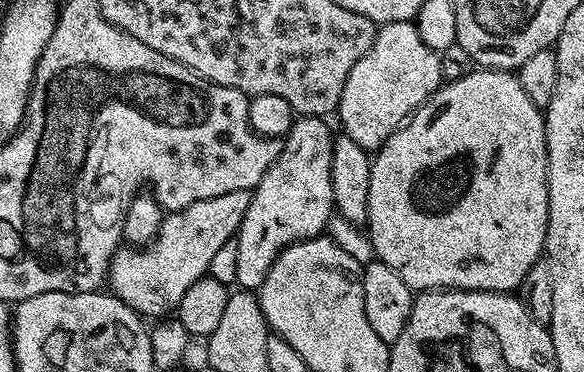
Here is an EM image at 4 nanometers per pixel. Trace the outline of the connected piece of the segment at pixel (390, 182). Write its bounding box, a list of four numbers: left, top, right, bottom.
[368,67,550,293]

